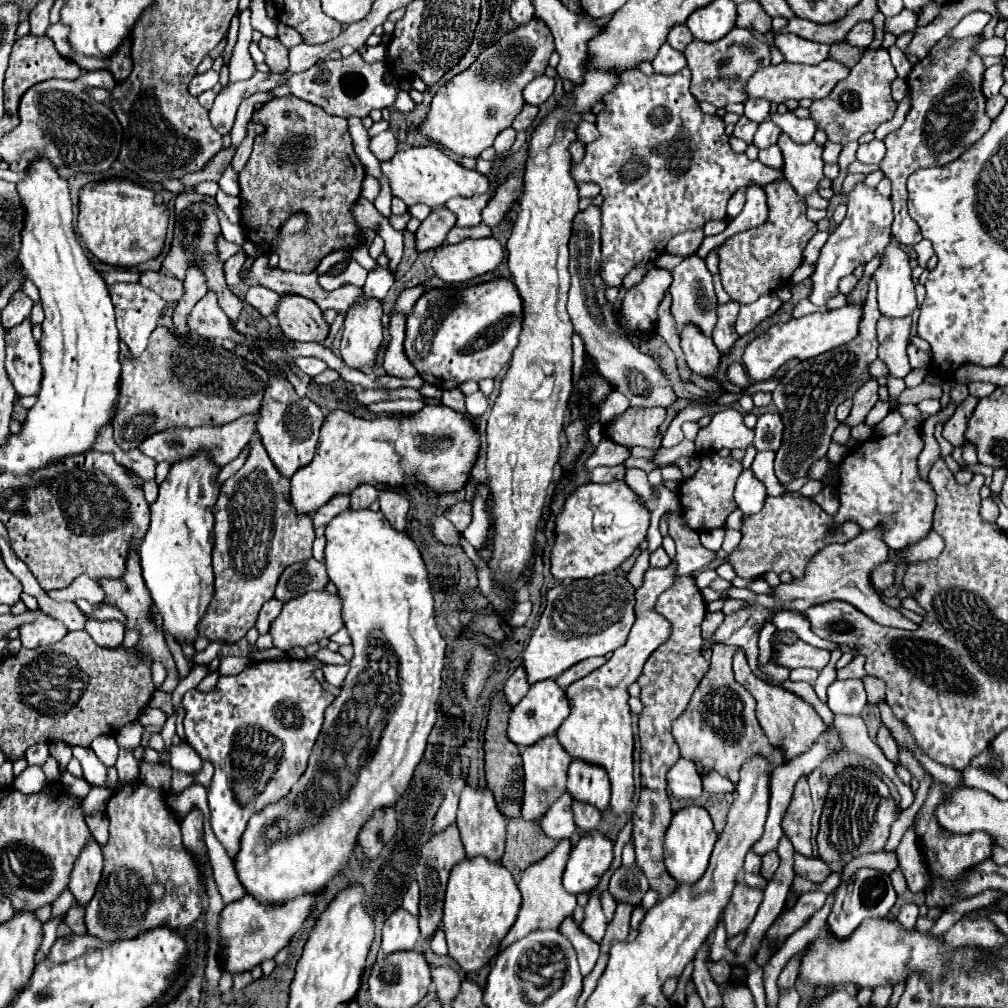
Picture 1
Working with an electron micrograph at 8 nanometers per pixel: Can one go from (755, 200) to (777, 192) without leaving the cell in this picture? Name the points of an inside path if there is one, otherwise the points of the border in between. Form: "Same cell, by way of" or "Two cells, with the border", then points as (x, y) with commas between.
Two cells, with the border (719, 247), (728, 238), (746, 230), (763, 226), (768, 221), (769, 208), (763, 187)

